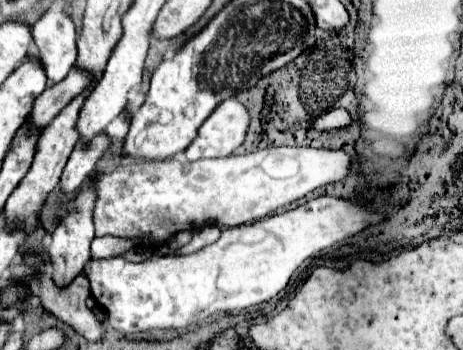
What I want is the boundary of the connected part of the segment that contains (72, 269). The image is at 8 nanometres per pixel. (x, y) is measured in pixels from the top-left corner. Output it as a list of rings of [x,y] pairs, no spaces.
[[[86,183],[78,195],[76,195],[76,211],[68,213],[66,219],[56,227],[56,231],[52,233],[52,243],[48,247],[48,255],[50,255],[50,261],[52,261],[52,279],[56,281],[58,287],[64,287],[68,285],[80,271],[82,267],[86,265],[86,261],[90,259],[90,243],[94,239],[94,223],[92,223],[92,209],[94,209],[94,203],[96,203],[96,195],[92,191],[94,187],[90,183]]]

